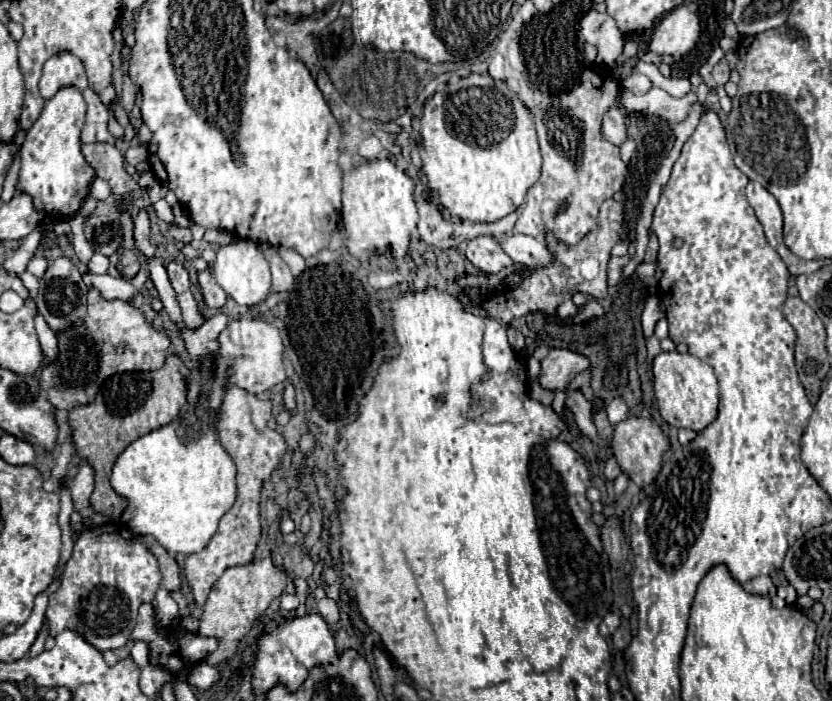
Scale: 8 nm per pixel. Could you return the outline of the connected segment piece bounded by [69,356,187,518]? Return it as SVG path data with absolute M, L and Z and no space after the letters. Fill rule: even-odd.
M167 356L163 368L155 372L133 372L133 374L115 374L105 380L97 398L87 404L73 408L69 412L69 428L71 440L79 458L87 460L95 470L95 490L89 498L91 508L107 518L113 518L113 512L123 512L123 498L111 492L109 474L117 460L117 456L129 446L133 440L157 430L169 422L173 422L185 404L187 384L181 374L181 360L177 356Z

